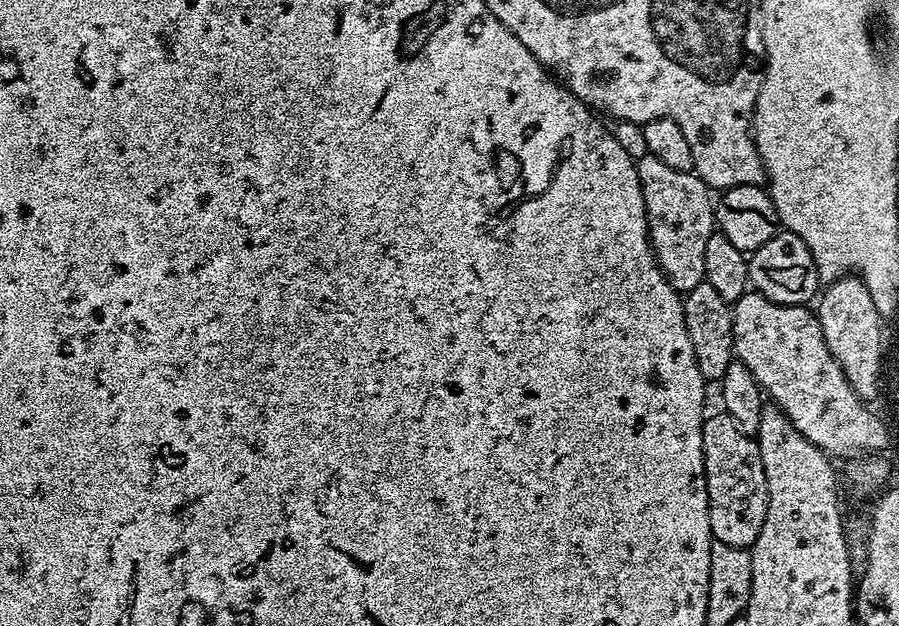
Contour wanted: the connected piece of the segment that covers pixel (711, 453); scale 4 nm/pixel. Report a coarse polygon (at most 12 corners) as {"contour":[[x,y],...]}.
{"contour":[[723,410],[702,430],[712,539],[751,549],[767,512],[757,441]]}

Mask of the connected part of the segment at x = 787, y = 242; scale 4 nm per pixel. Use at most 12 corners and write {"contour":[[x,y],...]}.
{"contour":[[780,230],[748,256],[748,283],[774,303],[821,291],[798,234]]}

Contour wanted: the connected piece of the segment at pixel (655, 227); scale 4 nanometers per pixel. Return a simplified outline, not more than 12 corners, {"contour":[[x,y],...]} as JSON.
{"contour":[[635,161],[648,243],[681,294],[705,283],[714,196],[695,171]]}

